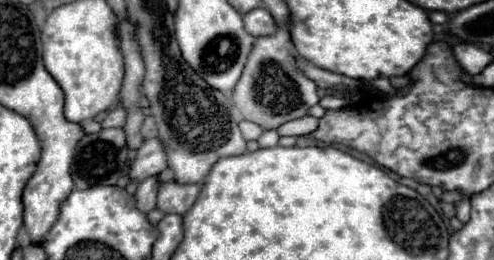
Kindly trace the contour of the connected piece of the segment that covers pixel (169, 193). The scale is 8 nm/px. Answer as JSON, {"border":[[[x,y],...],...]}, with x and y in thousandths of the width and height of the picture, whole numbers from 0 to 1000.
{"border":[[[334,704],[334,712],[322,719],[318,804],[334,827],[342,827],[342,819],[374,827],[387,804],[387,788],[395,781],[403,727],[407,727],[407,704],[395,704],[395,712]]]}

